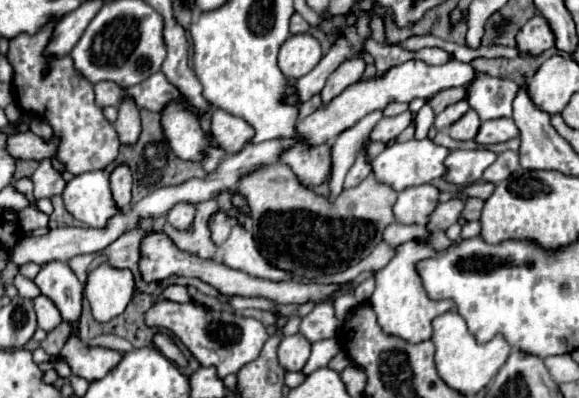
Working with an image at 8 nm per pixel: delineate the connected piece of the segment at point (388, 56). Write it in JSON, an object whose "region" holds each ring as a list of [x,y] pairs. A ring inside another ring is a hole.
{"region":[[[372,38],[364,40],[364,50],[374,58],[377,76],[383,76],[392,66],[398,64],[398,60],[408,60],[410,54],[412,54],[412,52],[406,52],[398,46],[378,44]]]}

